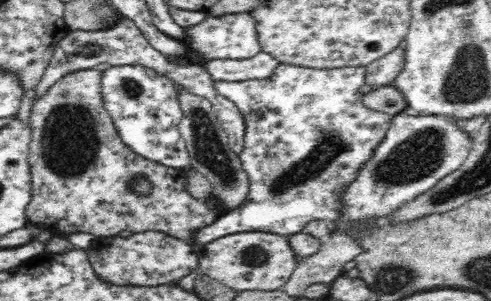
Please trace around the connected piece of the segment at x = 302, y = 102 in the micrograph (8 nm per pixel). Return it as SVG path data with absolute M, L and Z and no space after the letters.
M278 64L274 73L269 78L249 79L248 81L215 81L214 79L212 81L216 92L221 96L227 97L230 101L233 101L244 116L245 144L239 158L241 159L244 172L248 174L249 187L246 199L244 199L236 209L222 213L214 223L199 229L195 233L195 242L192 245L194 251L196 249L202 249L204 243L210 243L210 241L214 241L218 239L218 237L224 237L232 233L266 232L280 234L281 236L291 236L292 234L304 231L305 227L314 220L325 221L330 225L341 220L341 215L343 214L343 201L341 201L341 197L345 189L357 178L357 173L360 171L360 168L373 157L375 149L385 138L388 128L390 127L391 119L393 118L393 116L387 113L372 110L362 104L363 95L358 92L358 89L364 85L364 75L366 75L365 68L356 66L320 70Z

